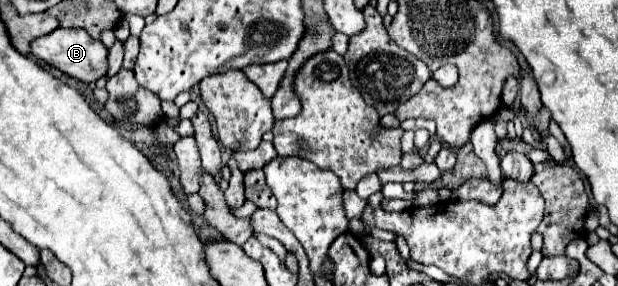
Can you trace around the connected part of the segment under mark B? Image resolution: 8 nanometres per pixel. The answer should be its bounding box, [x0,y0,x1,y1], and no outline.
[31,28,107,84]

